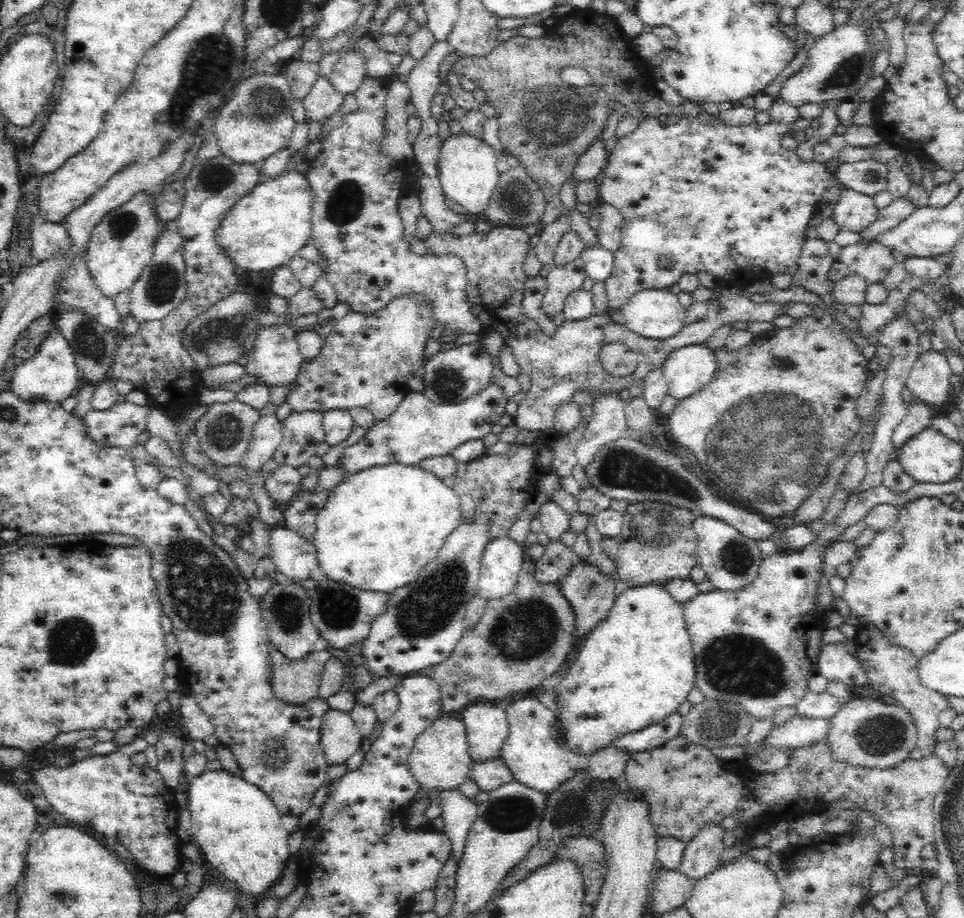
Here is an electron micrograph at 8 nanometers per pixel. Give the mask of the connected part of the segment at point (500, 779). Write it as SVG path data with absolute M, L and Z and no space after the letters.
M502 758L474 763L469 776L478 781L478 788L487 792L515 779L512 769Z

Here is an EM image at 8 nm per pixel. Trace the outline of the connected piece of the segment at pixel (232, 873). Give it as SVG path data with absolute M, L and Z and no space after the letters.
M224 768L206 769L200 774L191 776L187 794L193 842L199 847L204 860L240 886L243 894L248 895L255 902L260 900L264 892L281 878L290 856L289 833L284 829L280 819L282 814L275 802L259 786L248 782L248 779L242 776L230 774Z

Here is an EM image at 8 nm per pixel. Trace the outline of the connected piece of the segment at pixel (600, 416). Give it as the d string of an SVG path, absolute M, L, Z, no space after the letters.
M598 397L593 407L593 416L586 425L583 440L576 446L578 464L584 469L596 460L596 454L610 441L616 440L626 434L626 417L624 402L619 397Z

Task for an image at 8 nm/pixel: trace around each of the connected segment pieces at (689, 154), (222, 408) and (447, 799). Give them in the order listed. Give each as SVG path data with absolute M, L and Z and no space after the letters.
M782 97L775 98L771 109L772 120L768 124L760 125L752 123L744 126L727 123L722 116L704 112L696 117L668 116L651 119L638 124L638 127L628 136L620 138L608 155L606 166L602 170L601 177L597 181L599 203L610 203L620 209L624 222L620 248L614 252L614 270L612 276L604 282L610 308L616 310L625 302L628 302L641 290L656 289L664 290L674 286L684 274L697 275L700 272L709 272L716 276L738 284L746 284L752 280L762 279L776 273L792 274L796 268L796 261L800 258L800 252L805 240L806 225L814 216L818 202L821 202L822 194L826 188L832 185L832 180L825 164L818 162L804 162L795 152L782 148L782 138L789 134L789 124L799 118L797 108Z
M232 400L226 404L213 404L206 414L202 415L196 422L196 435L200 437L200 443L204 451L216 459L216 462L224 466L242 465L248 460L250 442L253 436L253 426L258 422L259 414L256 408Z
M458 788L434 792L444 820L443 833L451 842L451 861L460 868L464 860L466 838L477 817L478 805Z

